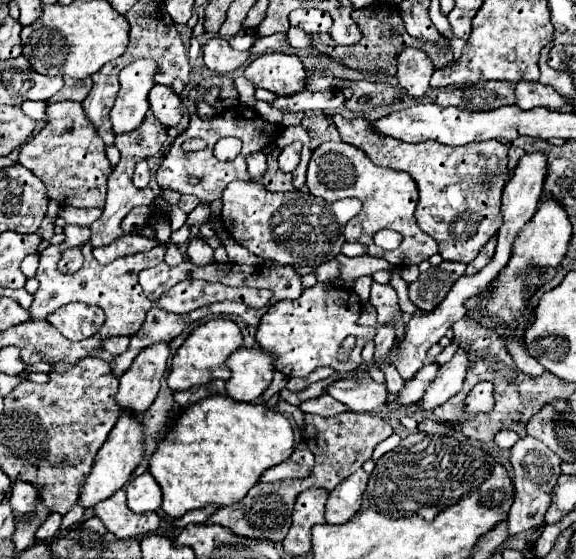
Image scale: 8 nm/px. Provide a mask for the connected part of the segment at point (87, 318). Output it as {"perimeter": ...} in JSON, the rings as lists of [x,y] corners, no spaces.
{"perimeter":[[[73,302],[48,315],[47,321],[69,340],[85,340],[101,330],[105,314],[99,306]]]}

